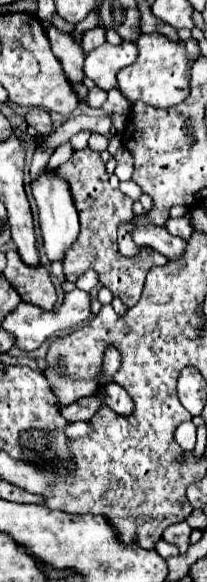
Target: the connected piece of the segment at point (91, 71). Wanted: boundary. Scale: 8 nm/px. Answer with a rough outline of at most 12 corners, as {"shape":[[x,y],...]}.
{"shape":[[133,41],[103,43],[85,57],[85,75],[109,91],[137,59]]}

